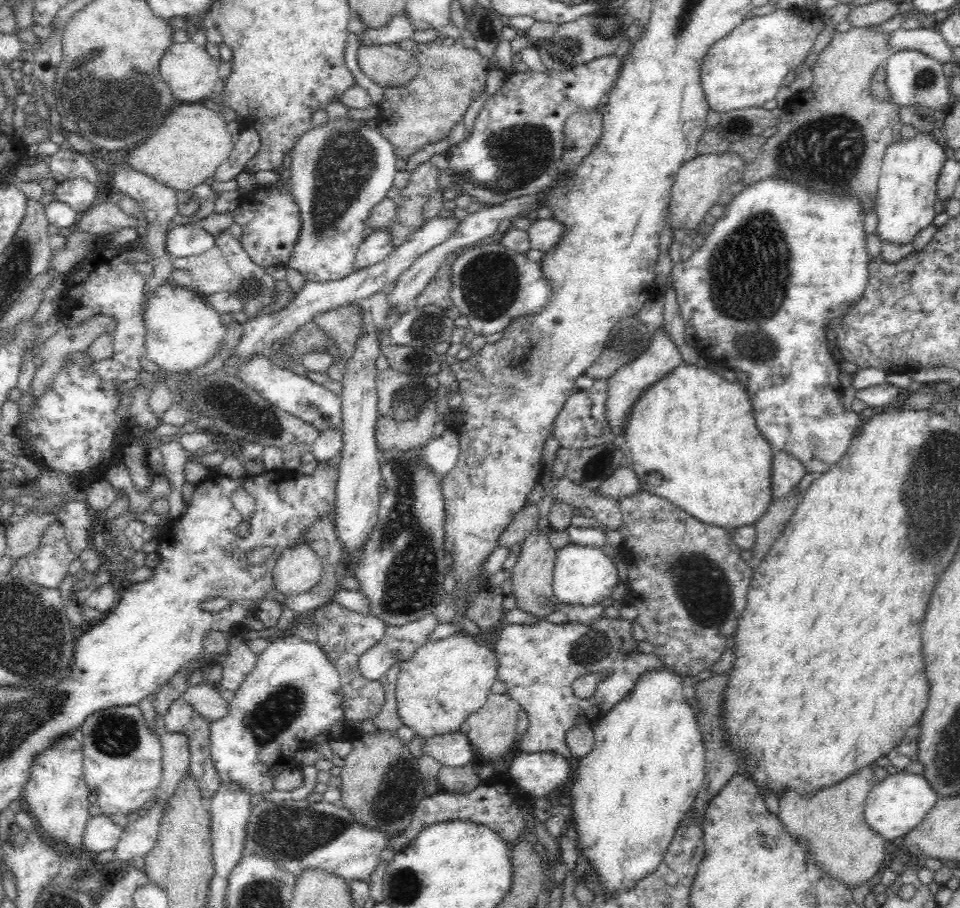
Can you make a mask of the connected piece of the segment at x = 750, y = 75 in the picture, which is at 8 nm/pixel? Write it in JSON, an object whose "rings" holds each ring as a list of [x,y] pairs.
{"rings":[[[798,7],[778,9],[765,15],[754,15],[739,24],[729,35],[712,44],[702,60],[701,68],[701,83],[709,110],[723,113],[736,108],[763,107],[767,100],[774,98],[786,74],[790,70],[802,69],[803,60],[810,54],[814,40],[822,30],[822,28],[813,28],[808,18],[806,10],[798,12]]]}

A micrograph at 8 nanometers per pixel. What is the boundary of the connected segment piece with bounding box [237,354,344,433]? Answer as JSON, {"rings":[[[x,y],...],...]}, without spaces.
{"rings":[[[268,354],[256,355],[251,359],[246,359],[239,366],[237,376],[270,404],[292,416],[301,418],[303,422],[310,424],[320,433],[328,432],[328,430],[341,430],[342,432],[344,418],[342,416],[341,395],[326,389],[306,375],[298,375],[291,369],[274,365]]]}

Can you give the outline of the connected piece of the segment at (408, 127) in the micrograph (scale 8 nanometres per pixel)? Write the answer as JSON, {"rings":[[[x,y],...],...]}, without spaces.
{"rings":[[[439,36],[432,42],[419,43],[411,53],[419,60],[418,74],[404,87],[386,89],[383,99],[378,103],[379,115],[376,117],[378,129],[394,147],[398,159],[408,159],[427,145],[448,135],[452,126],[466,114],[470,102],[486,87],[486,78],[490,70],[489,60],[476,49],[466,48],[461,39]]]}

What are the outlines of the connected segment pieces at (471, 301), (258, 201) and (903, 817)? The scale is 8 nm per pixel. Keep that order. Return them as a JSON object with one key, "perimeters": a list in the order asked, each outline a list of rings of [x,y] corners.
{"perimeters":[[[[497,241],[483,246],[470,246],[469,248],[466,248],[460,256],[456,257],[456,260],[452,263],[450,297],[454,301],[457,311],[468,318],[468,329],[472,330],[472,332],[474,332],[477,336],[487,337],[489,334],[494,334],[494,332],[498,332],[503,330],[503,328],[506,328],[515,318],[529,316],[540,312],[552,298],[552,286],[548,283],[548,278],[544,277],[540,263],[532,262],[527,255],[510,250],[501,242]]],[[[257,187],[240,200],[233,212],[234,223],[238,223],[242,228],[242,234],[238,239],[252,262],[263,268],[274,265],[286,266],[301,228],[300,212],[289,188]]],[[[898,769],[882,780],[877,780],[868,792],[864,809],[866,822],[885,840],[894,840],[908,834],[920,820],[924,820],[938,798],[935,788],[932,788],[924,775]]]]}

